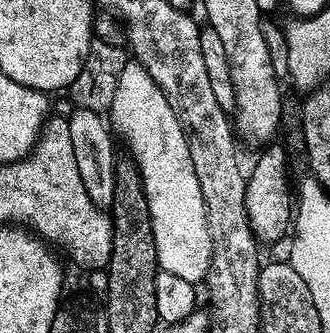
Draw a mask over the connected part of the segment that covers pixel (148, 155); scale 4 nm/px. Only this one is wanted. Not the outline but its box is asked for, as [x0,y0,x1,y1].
[110,63,212,282]

